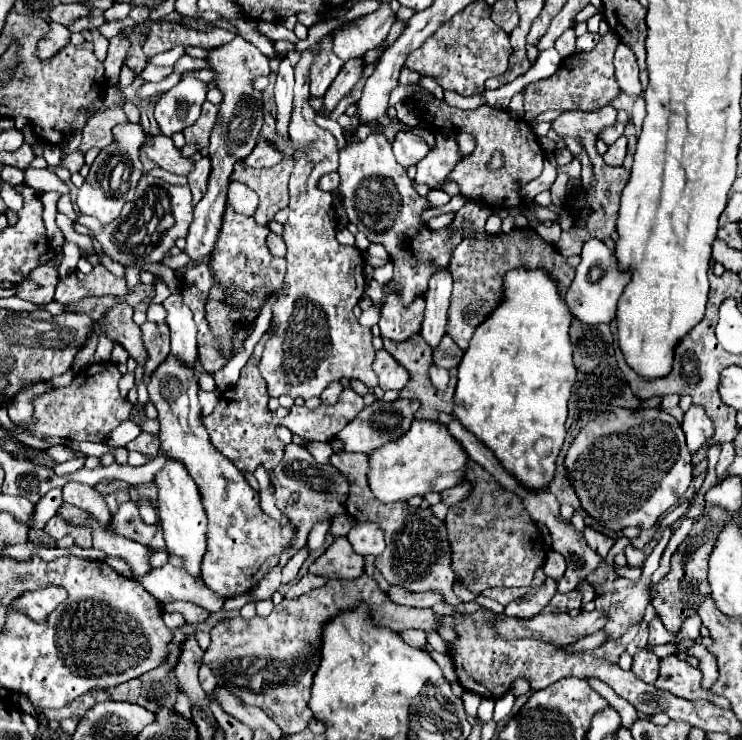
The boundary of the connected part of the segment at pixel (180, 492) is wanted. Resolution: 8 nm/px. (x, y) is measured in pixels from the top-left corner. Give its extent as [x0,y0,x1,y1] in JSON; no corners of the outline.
[156,460,206,578]

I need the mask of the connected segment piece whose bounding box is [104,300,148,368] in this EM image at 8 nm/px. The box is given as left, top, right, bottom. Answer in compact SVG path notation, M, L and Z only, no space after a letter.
M124 300L116 302L106 314L104 330L112 342L122 344L128 350L128 354L144 368L144 364L148 362L148 352L142 342L142 332L132 320L132 314L134 314L134 308L128 302Z

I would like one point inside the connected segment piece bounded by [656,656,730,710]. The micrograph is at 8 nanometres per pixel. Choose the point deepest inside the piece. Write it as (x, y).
(677, 676)

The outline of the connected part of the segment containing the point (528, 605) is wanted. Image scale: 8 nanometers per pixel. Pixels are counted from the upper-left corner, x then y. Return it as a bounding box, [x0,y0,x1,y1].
[504,576,556,618]

